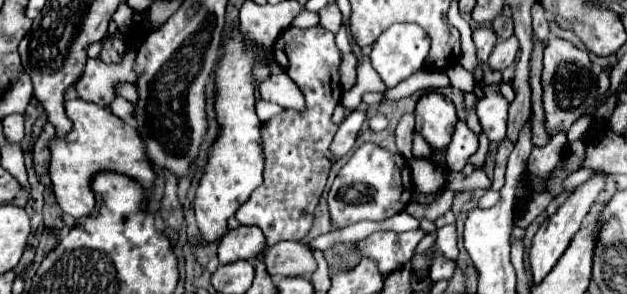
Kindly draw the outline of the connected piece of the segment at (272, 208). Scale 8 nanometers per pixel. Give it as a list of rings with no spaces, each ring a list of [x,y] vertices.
[[[288,28],[274,44],[274,58],[298,84],[306,98],[306,112],[282,110],[282,114],[262,124],[264,142],[264,184],[256,188],[248,202],[240,206],[236,218],[240,224],[254,224],[262,228],[268,244],[280,240],[304,240],[308,234],[314,208],[322,196],[328,172],[334,164],[330,144],[338,126],[330,120],[334,108],[340,104],[340,50],[336,48],[334,34],[326,28]]]

